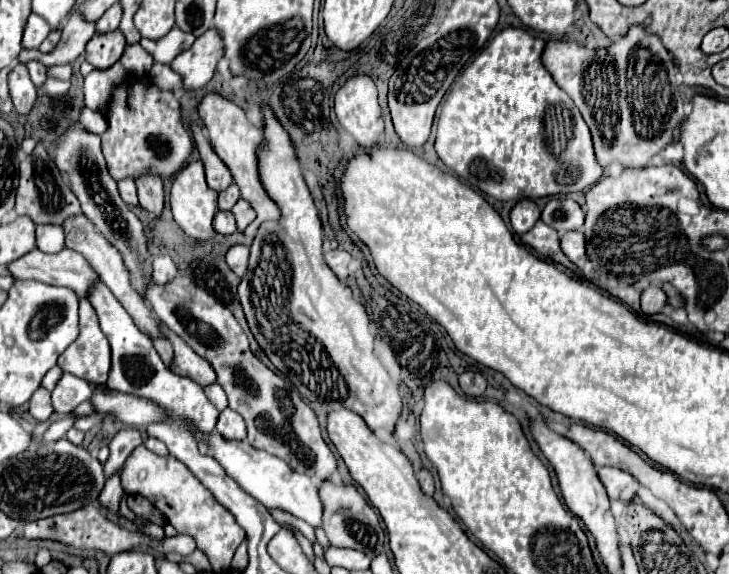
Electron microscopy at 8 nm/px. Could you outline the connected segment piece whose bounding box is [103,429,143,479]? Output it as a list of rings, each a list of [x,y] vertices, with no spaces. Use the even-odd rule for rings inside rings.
[[[121,429],[111,441],[109,441],[109,459],[103,463],[103,471],[105,477],[113,477],[125,463],[125,459],[131,455],[131,451],[135,447],[139,447],[143,443],[143,437],[137,429]]]

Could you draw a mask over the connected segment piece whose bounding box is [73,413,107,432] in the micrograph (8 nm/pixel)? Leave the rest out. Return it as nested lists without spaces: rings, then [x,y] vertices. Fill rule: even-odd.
[[[94,413],[90,416],[77,418],[73,427],[83,432],[87,432],[91,428],[101,424],[105,416],[107,416],[105,413]]]

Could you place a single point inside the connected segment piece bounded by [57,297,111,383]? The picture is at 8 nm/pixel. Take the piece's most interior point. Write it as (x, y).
(89, 357)

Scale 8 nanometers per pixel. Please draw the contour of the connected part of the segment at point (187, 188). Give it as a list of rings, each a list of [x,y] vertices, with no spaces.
[[[201,161],[189,163],[173,179],[173,187],[171,187],[171,213],[173,213],[173,219],[177,221],[177,225],[189,237],[193,237],[197,241],[205,241],[205,239],[211,239],[213,235],[217,235],[217,231],[213,231],[213,217],[215,217],[217,211],[219,211],[217,191],[209,189],[207,183],[205,183],[203,163]]]

